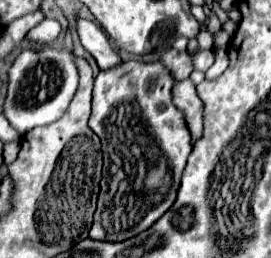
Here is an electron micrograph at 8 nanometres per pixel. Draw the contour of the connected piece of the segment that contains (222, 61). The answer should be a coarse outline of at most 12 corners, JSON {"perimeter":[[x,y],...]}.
{"perimeter":[[214,47],[216,63],[206,71],[206,79],[216,77],[228,67],[226,49]]}

